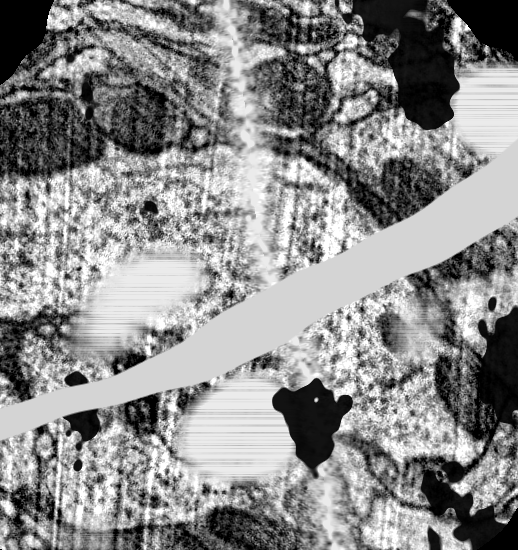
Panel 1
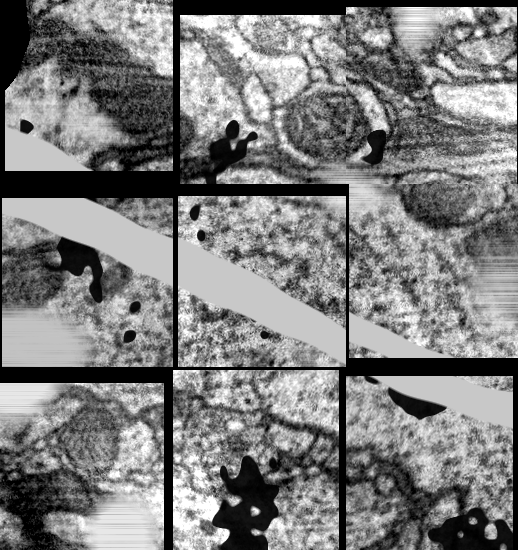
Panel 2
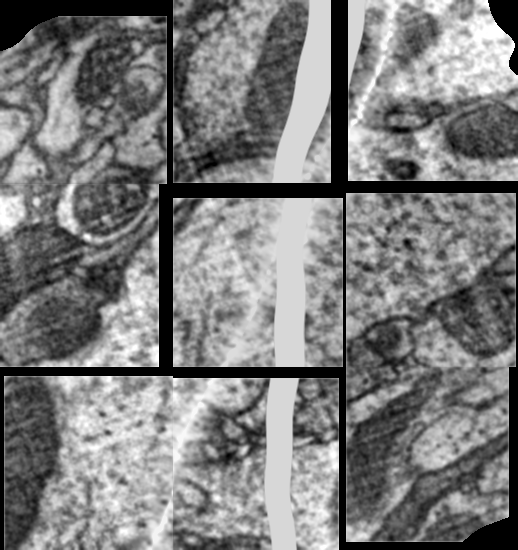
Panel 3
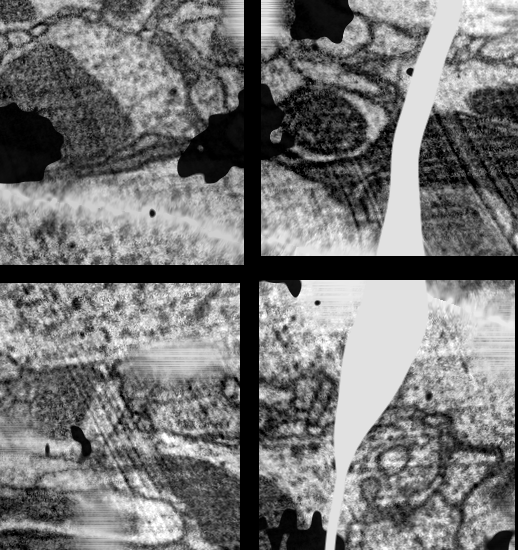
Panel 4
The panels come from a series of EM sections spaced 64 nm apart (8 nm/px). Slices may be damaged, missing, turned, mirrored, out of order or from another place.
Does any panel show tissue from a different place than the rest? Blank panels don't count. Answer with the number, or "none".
none

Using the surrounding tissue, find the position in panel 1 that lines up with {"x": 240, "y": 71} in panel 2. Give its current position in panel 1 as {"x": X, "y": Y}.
{"x": 387, "y": 97}

